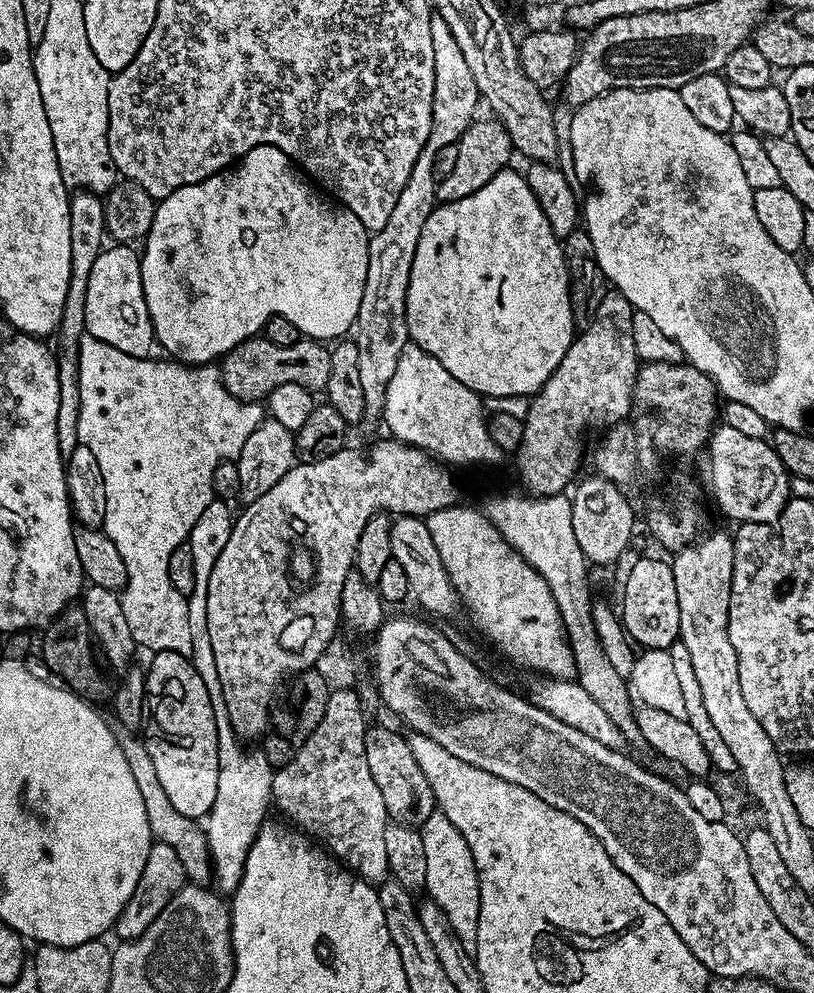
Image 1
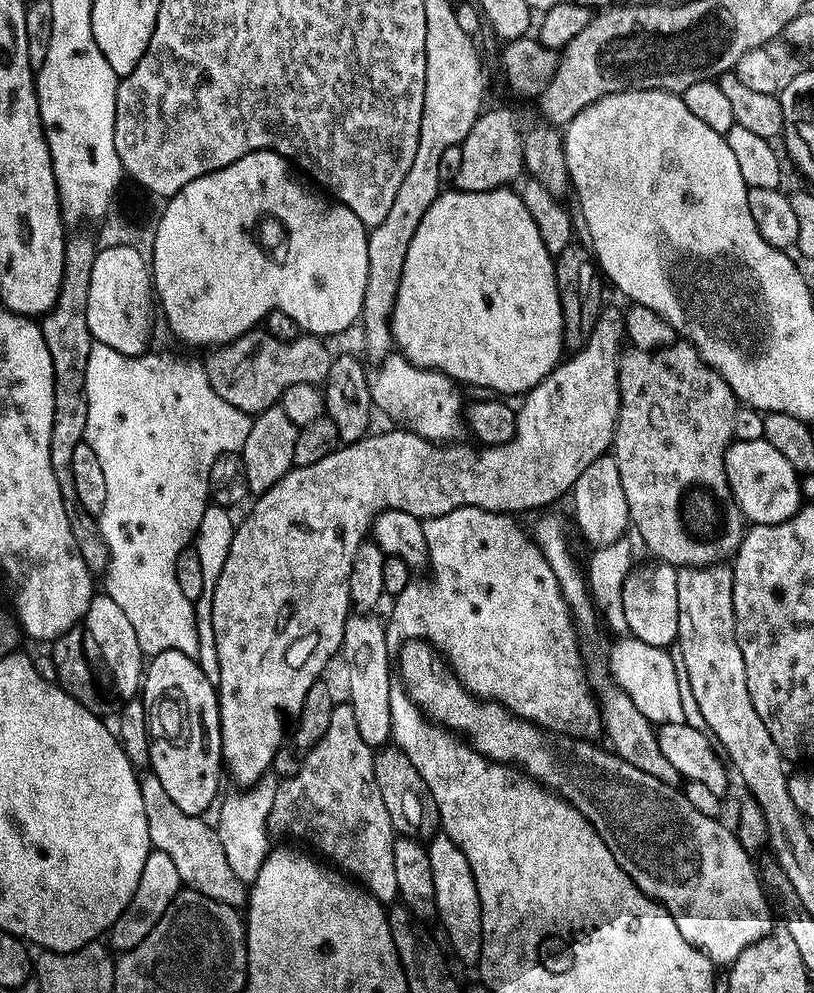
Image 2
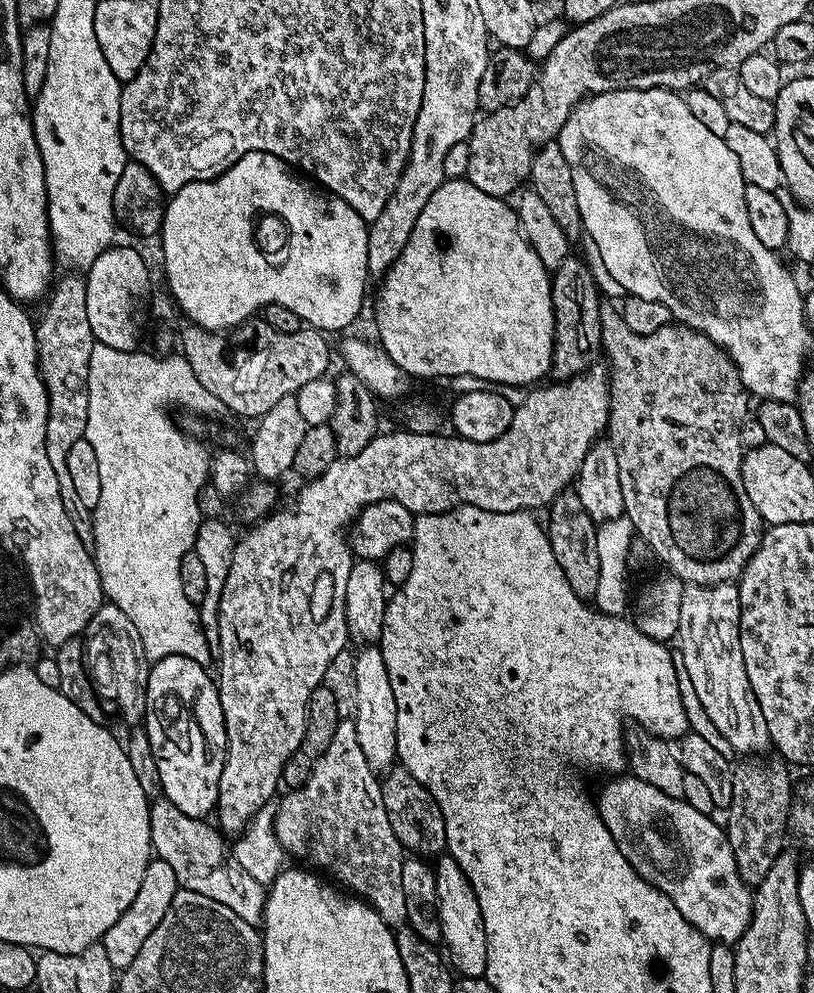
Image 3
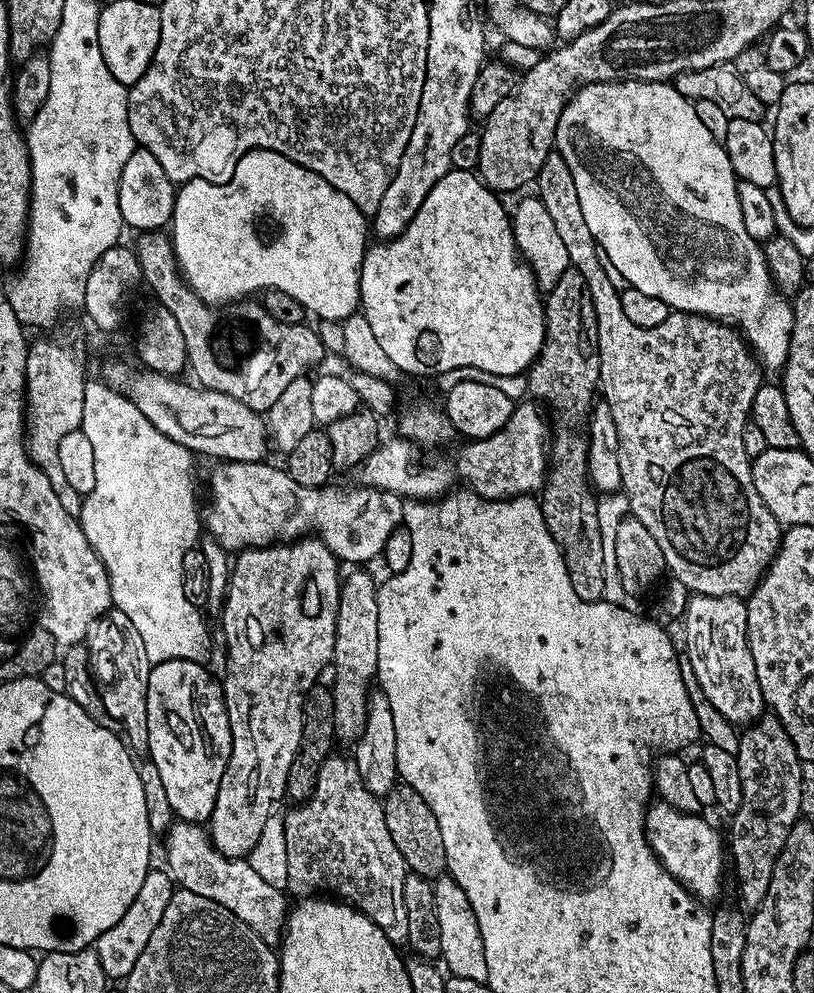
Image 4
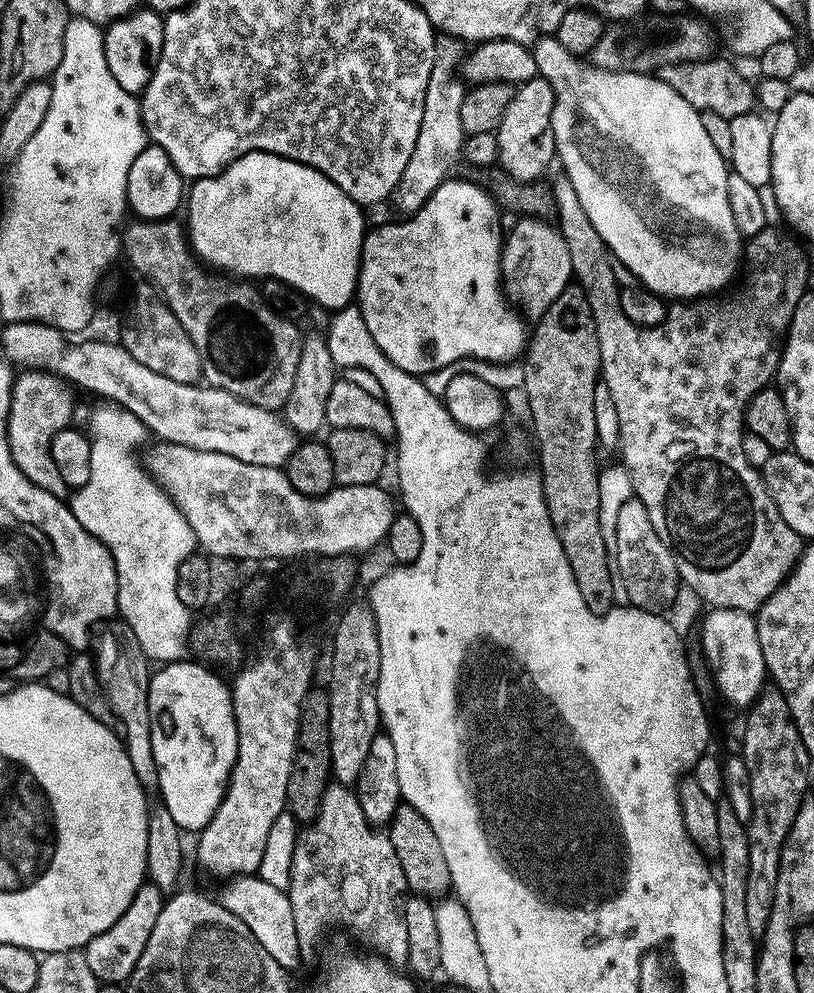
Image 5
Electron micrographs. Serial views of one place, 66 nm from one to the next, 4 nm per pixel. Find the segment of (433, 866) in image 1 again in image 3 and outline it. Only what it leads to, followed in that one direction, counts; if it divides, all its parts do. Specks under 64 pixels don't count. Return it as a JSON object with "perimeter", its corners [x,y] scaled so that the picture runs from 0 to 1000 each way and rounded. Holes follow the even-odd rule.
{"perimeter":[[[542,861],[534,867],[533,873],[538,916],[543,928],[543,951],[544,954],[550,954],[549,966],[565,983],[595,983],[597,941],[595,940],[595,925],[592,924],[592,916],[587,912],[587,904],[572,884],[572,880],[568,880],[568,874],[563,872],[563,868],[558,868],[555,862]]]}

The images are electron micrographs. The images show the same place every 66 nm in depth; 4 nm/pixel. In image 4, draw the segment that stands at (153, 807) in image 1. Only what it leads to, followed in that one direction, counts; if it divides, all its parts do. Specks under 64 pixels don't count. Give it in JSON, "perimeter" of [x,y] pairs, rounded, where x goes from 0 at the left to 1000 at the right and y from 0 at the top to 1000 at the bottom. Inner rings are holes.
{"perimeter":[[[217,825],[213,829],[200,846],[201,858],[206,861],[204,877],[220,893],[233,896],[233,900],[248,900],[248,904],[258,904],[258,908],[268,908],[273,912],[278,912],[278,916],[283,916],[283,920],[287,920],[294,926],[302,928],[302,933],[307,933],[307,937],[312,937],[312,941],[317,941],[330,953],[338,952],[345,946],[351,923],[356,917],[355,910],[349,908],[350,899],[345,895],[332,892],[332,888],[326,888],[312,877],[312,872],[305,870],[303,865],[274,862],[263,853],[259,842],[247,831],[232,830],[231,827],[224,825]]]}

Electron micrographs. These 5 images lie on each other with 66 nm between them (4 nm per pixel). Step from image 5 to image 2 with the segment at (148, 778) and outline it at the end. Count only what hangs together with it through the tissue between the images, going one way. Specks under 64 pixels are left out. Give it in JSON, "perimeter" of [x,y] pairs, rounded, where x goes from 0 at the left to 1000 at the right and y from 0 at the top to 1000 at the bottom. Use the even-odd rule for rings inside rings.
{"perimeter":[[[131,598],[114,599],[108,617],[101,625],[101,635],[109,662],[123,664],[123,673],[138,681],[138,689],[147,703],[162,703],[173,696],[179,676],[179,657],[172,652],[170,638],[160,630],[155,617],[146,612],[145,606]]]}

